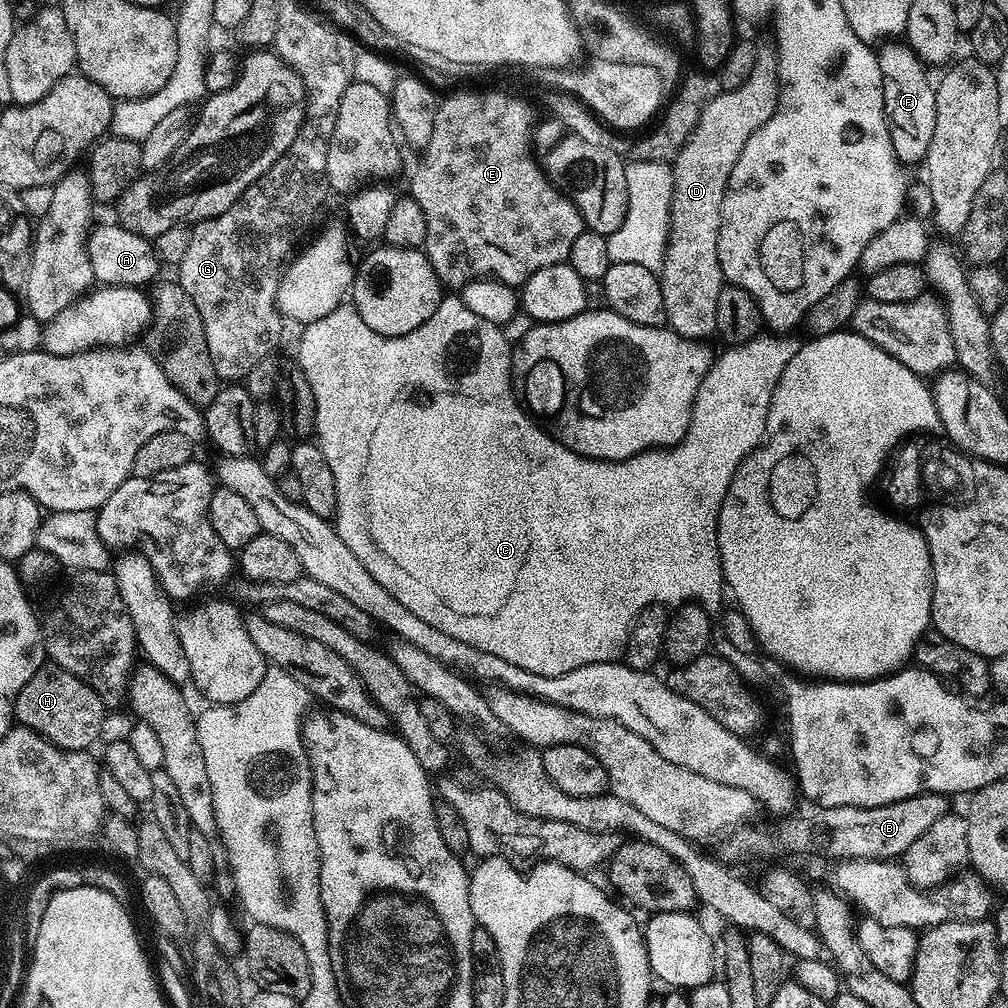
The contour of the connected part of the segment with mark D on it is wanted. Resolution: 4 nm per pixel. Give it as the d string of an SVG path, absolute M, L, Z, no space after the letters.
M761 47L754 58L754 70L750 70L750 78L746 78L746 82L742 82L738 90L721 91L720 95L714 97L704 107L690 138L684 143L675 160L671 161L672 200L668 218L668 244L664 250L664 264L658 275L662 286L667 327L680 336L691 340L704 340L716 332L718 294L726 286L718 262L718 230L722 222L722 198L728 189L734 162L738 162L738 154L742 154L742 146L750 142L750 134L754 134L754 130L770 122L778 106L779 97L780 63L776 60L775 51L771 47Z

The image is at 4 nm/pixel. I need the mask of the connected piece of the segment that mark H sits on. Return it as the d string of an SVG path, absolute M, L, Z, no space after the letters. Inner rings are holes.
M46 662L19 692L13 715L19 725L34 729L51 744L82 752L91 749L99 738L104 710L106 703L93 688L57 664Z

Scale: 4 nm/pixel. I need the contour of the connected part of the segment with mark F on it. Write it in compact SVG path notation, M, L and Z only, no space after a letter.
M907 42L881 43L876 57L878 70L882 70L884 79L884 113L888 119L894 154L901 165L919 165L930 150L930 138L934 138L936 89L933 81L928 81L929 69L916 57Z

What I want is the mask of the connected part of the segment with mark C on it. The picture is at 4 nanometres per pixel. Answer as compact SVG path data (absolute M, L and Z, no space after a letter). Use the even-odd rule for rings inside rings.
M448 295L441 299L438 310L434 310L434 314L430 314L430 318L426 318L426 322L422 322L422 326L418 326L418 330L410 330L410 334L405 336L383 336L374 330L370 330L370 326L366 326L366 322L362 322L362 314L358 314L358 310L348 302L340 304L330 314L318 318L301 331L304 333L300 336L300 364L298 364L298 368L299 371L306 374L306 382L310 382L310 390L314 394L314 402L316 403L316 431L314 436L319 443L322 454L326 454L326 463L330 465L330 470L334 474L334 490L336 491L334 527L336 533L342 538L342 542L346 542L346 546L350 546L350 550L354 550L358 562L362 562L362 566L366 566L366 570L370 570L370 574L374 579L383 588L390 590L390 594L394 594L394 598L398 598L398 602L402 602L402 606L406 606L406 610L410 610L410 614L418 614L418 618L422 618L422 622L430 622L430 626L438 626L438 630L442 630L442 634L450 634L450 638L458 638L458 642L466 642L466 646L486 650L486 654L495 654L497 658L506 658L506 662L514 662L514 666L522 666L522 670L530 670L530 674L542 674L543 676L570 674L570 670L578 670L578 666L619 661L624 655L625 646L628 645L628 632L632 629L634 617L643 608L649 608L652 604L679 606L695 602L703 604L709 614L719 613L722 608L720 603L723 602L724 596L726 600L724 571L722 570L720 547L718 546L718 514L720 513L720 507L730 490L730 482L734 478L738 466L744 461L744 457L750 455L765 439L768 431L768 411L774 394L774 386L778 386L778 378L782 378L782 370L790 362L790 358L794 358L794 354L801 346L801 341L799 339L791 340L793 337L788 334L761 334L741 344L725 347L724 356L717 355L713 359L712 369L708 371L706 378L702 378L702 386L698 386L698 394L694 398L694 406L692 407L692 421L686 430L684 439L671 446L649 448L625 460L592 460L588 456L579 456L574 450L562 446L562 442L555 440L548 431L533 420L522 407L520 401L516 399L516 392L512 388L513 345L510 340L508 344L507 338L504 337L505 329L494 322L486 322L486 318L478 318L478 314L474 314L474 310L470 310L470 306L466 306L466 302L460 299L459 295Z

